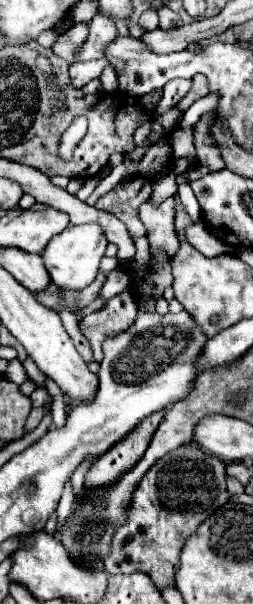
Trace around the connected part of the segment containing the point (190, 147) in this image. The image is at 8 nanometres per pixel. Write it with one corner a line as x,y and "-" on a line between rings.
192,128
188,130
172,130
172,150
174,150
174,158
184,156
190,158
192,162
196,162
196,150
194,150
194,142
192,142

